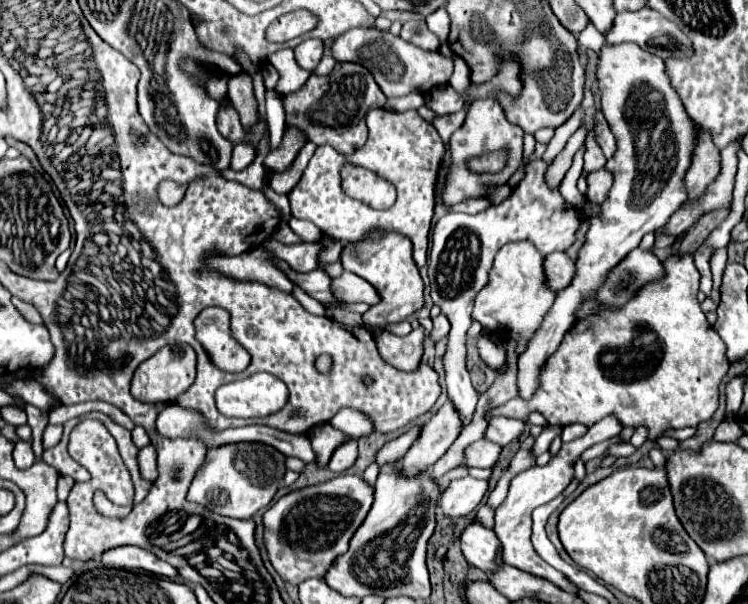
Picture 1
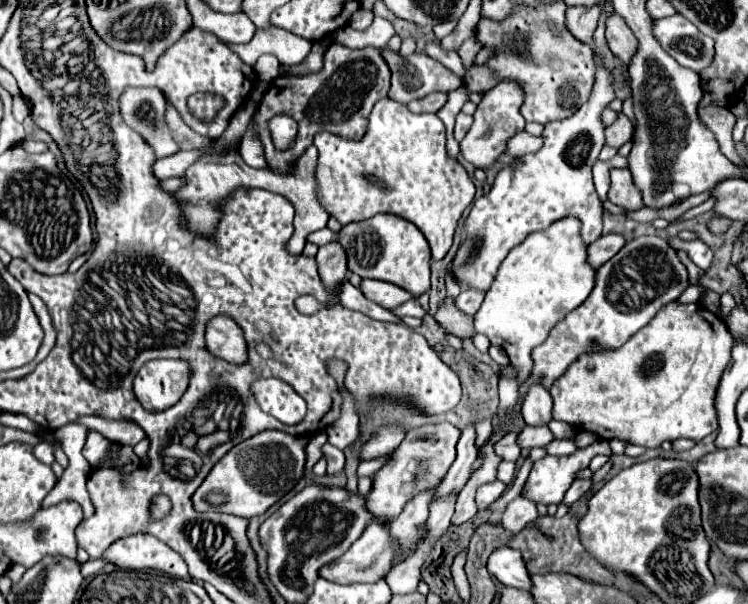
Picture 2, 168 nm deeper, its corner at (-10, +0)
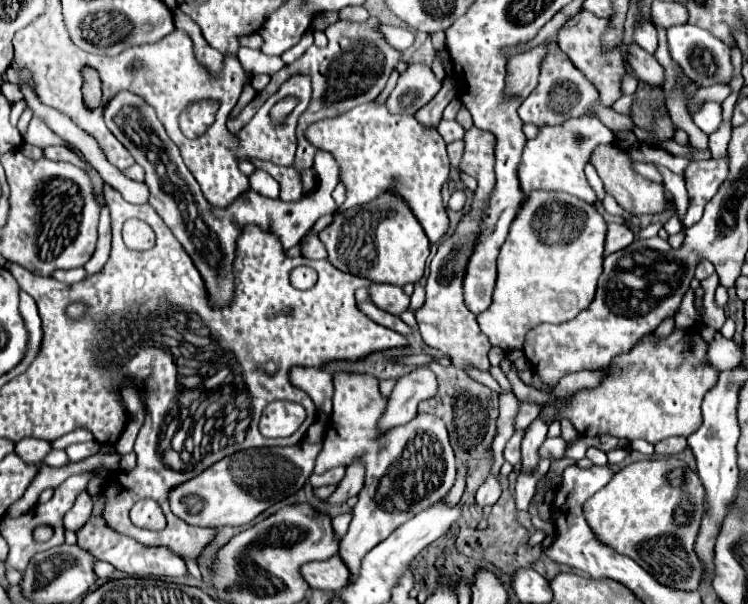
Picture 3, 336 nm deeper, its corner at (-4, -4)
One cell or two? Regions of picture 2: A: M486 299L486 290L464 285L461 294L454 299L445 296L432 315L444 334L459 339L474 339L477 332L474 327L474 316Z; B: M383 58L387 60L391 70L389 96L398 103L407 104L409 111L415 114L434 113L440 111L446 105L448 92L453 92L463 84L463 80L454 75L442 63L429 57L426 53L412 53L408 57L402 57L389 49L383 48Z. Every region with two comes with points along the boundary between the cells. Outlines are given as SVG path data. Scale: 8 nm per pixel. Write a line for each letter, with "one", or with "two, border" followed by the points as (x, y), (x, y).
A: two, border (456, 299), (455, 303), (459, 308), (474, 315)
B: two, border (447, 93), (436, 90), (407, 104)

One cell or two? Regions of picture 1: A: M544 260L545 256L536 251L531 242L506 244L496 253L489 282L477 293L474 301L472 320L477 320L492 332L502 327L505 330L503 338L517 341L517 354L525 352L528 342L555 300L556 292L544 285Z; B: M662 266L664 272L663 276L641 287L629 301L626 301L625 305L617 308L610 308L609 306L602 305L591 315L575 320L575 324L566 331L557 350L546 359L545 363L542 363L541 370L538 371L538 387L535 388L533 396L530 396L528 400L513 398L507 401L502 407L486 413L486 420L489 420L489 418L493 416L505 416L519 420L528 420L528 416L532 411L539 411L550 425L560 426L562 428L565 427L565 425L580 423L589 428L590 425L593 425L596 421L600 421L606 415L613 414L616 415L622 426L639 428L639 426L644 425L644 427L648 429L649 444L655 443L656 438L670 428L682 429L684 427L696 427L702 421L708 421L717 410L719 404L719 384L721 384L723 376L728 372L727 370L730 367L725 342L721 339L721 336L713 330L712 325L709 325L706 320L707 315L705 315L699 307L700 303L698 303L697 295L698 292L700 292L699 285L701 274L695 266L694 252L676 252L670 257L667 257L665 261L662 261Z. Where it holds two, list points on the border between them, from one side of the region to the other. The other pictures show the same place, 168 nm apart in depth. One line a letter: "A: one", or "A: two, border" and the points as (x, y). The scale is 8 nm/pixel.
A: one
B: one

